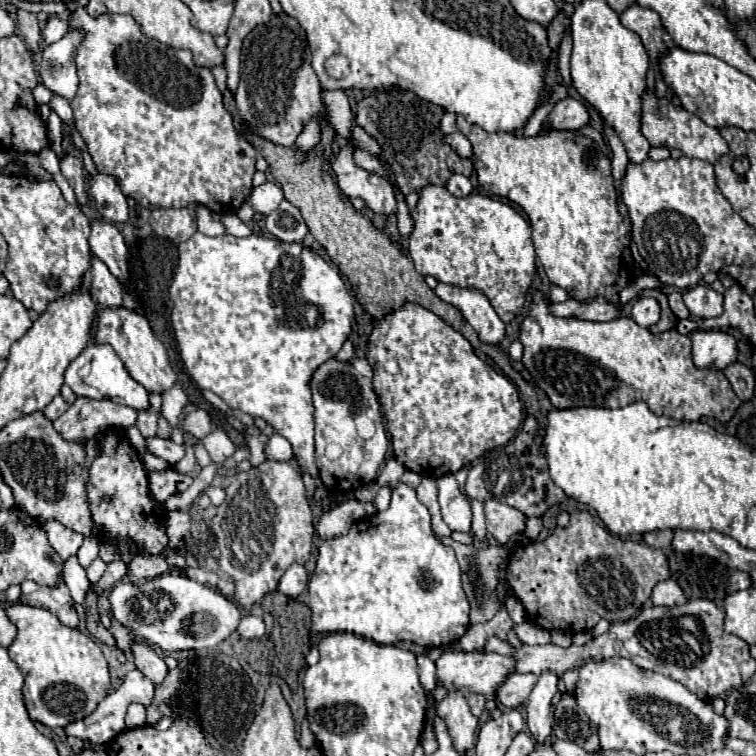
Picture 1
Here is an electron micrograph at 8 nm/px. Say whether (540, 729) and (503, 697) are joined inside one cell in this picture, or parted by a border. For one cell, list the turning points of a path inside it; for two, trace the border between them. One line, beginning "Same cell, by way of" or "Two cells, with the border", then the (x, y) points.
Two cells, with the border (523, 708), (525, 703), (527, 703), (527, 699), (529, 699), (530, 697), (531, 691), (534, 689), (535, 683), (538, 683), (539, 675)

